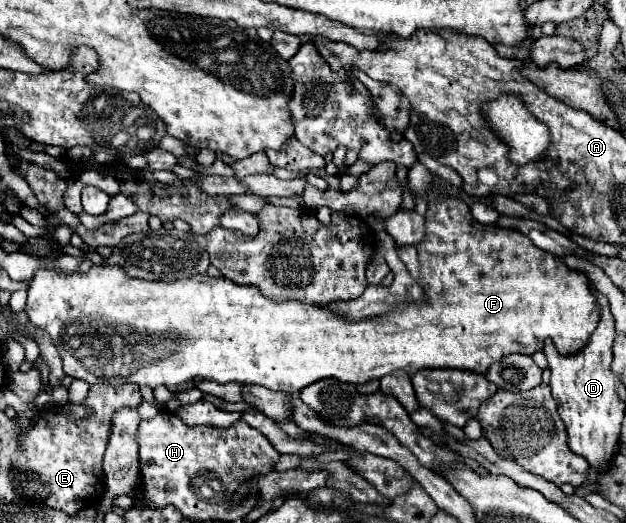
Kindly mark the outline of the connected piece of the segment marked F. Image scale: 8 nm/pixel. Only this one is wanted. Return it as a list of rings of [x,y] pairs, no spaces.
[[[439,195],[437,199],[429,201],[429,209],[425,215],[425,237],[431,237],[417,243],[417,251],[419,251],[419,265],[421,265],[421,287],[425,293],[425,299],[421,303],[413,303],[413,305],[403,305],[397,307],[391,313],[383,313],[377,317],[367,317],[361,321],[351,321],[347,317],[343,317],[337,311],[331,311],[327,307],[321,305],[307,305],[301,301],[271,301],[267,297],[263,297],[263,293],[255,287],[255,285],[237,285],[225,277],[209,277],[209,275],[195,275],[191,279],[179,279],[175,283],[157,283],[157,281],[139,281],[139,279],[131,279],[123,273],[123,269],[119,269],[119,265],[93,265],[87,273],[61,273],[61,271],[47,271],[41,269],[39,273],[35,273],[35,277],[29,281],[29,299],[27,299],[27,315],[31,319],[31,323],[43,331],[49,333],[49,337],[53,339],[59,357],[63,359],[63,371],[73,377],[73,379],[83,379],[91,385],[95,383],[107,383],[107,385],[123,385],[123,383],[135,383],[135,385],[147,385],[147,387],[159,387],[165,385],[167,389],[177,389],[179,385],[183,385],[185,381],[191,381],[193,377],[201,377],[201,379],[209,379],[209,381],[217,381],[217,383],[245,383],[245,385],[263,385],[271,391],[283,391],[283,393],[291,393],[295,395],[297,391],[301,391],[303,387],[321,381],[321,379],[337,379],[341,383],[365,383],[369,379],[381,379],[393,371],[405,371],[409,375],[421,371],[421,369],[467,369],[467,371],[475,371],[475,373],[487,373],[491,363],[497,363],[501,357],[511,355],[511,353],[523,353],[523,355],[533,355],[535,351],[541,351],[545,345],[545,339],[551,339],[553,345],[557,347],[557,351],[561,355],[573,355],[579,353],[591,333],[595,331],[595,325],[599,323],[601,317],[601,305],[597,303],[595,295],[591,293],[591,281],[585,275],[585,271],[575,271],[569,269],[559,257],[539,249],[537,245],[531,243],[529,237],[525,237],[523,233],[515,231],[515,229],[503,229],[497,225],[483,225],[479,221],[473,219],[469,207],[451,195]]]

